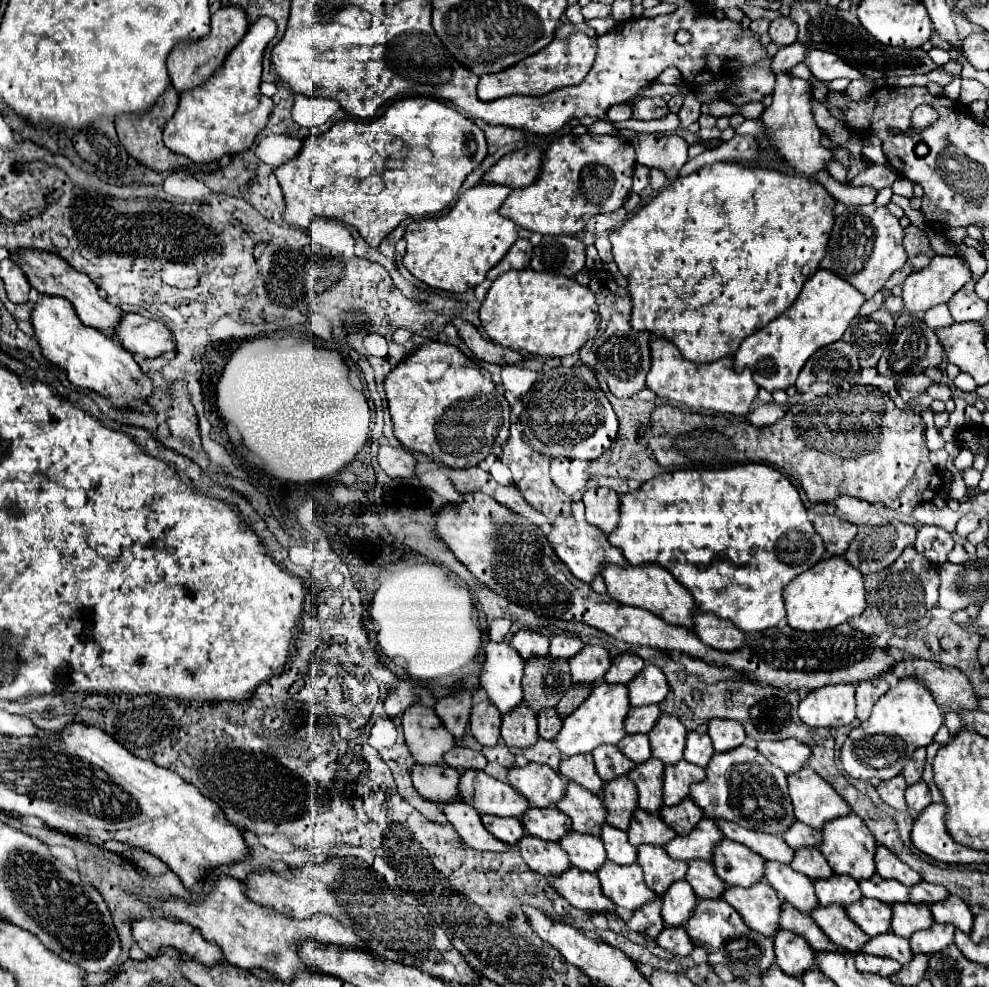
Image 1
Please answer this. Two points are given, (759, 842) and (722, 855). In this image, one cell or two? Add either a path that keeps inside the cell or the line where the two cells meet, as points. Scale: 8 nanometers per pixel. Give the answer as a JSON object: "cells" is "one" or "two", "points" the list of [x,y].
{"cells":"two","points":[[724,836],[731,841],[737,841],[738,844],[746,845],[766,860]]}

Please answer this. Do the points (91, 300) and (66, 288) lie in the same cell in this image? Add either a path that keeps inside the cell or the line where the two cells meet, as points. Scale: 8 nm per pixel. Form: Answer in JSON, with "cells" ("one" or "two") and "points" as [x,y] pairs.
{"cells":"one","points":[[80,289]]}

